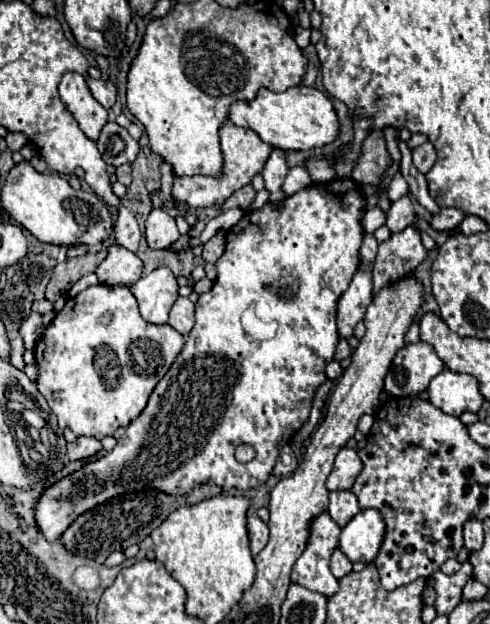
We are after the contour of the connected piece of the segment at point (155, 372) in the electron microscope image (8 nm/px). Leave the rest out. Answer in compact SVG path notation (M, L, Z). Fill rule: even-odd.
M97 284L89 286L75 298L69 298L57 318L45 328L35 346L39 366L37 388L45 396L49 408L59 420L59 428L71 428L77 436L93 436L97 440L113 434L119 426L127 426L147 406L149 394L171 368L181 352L185 336L169 324L147 324L137 308L131 284Z

